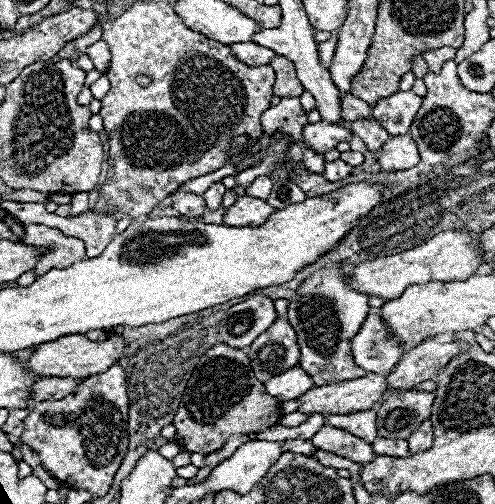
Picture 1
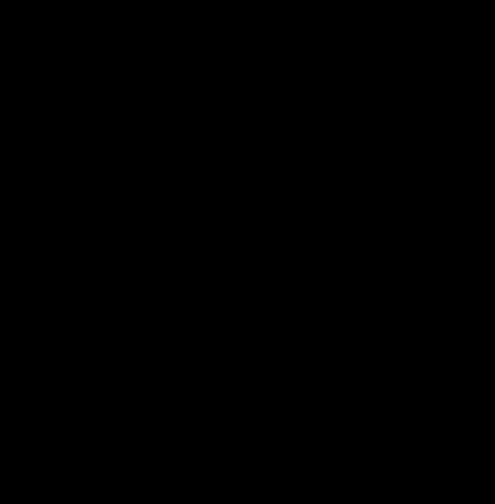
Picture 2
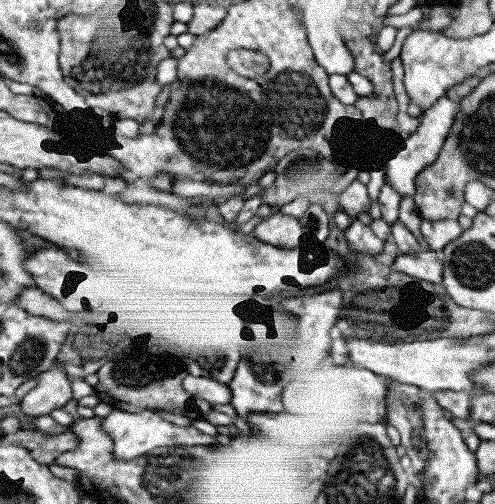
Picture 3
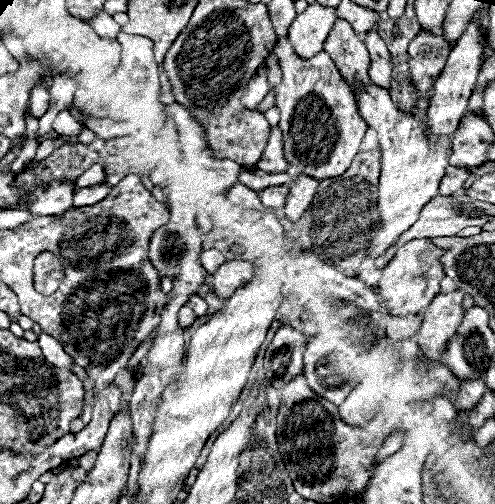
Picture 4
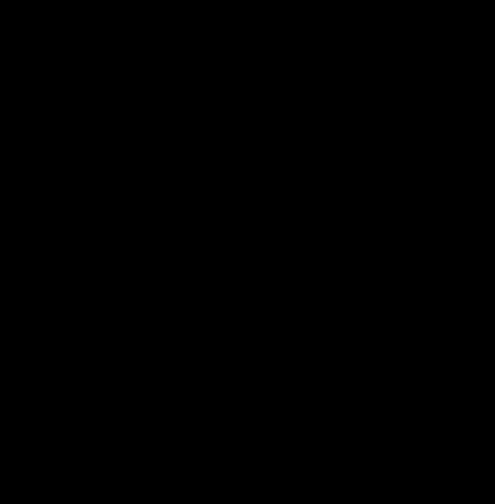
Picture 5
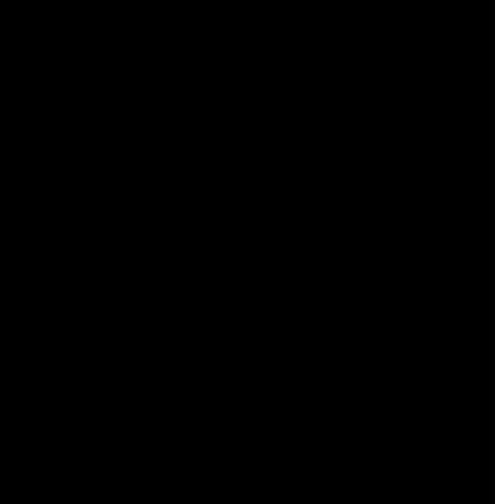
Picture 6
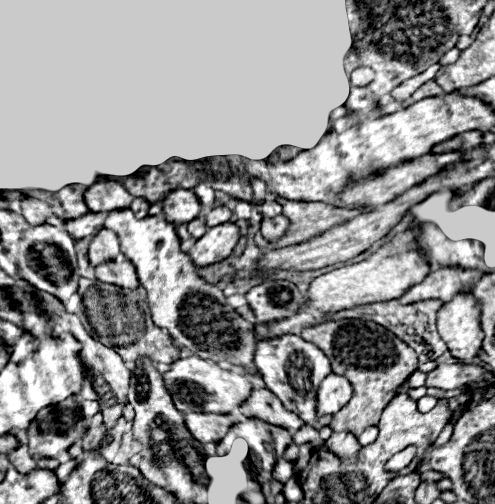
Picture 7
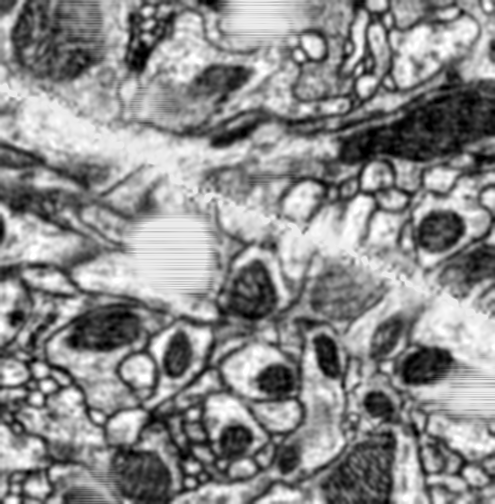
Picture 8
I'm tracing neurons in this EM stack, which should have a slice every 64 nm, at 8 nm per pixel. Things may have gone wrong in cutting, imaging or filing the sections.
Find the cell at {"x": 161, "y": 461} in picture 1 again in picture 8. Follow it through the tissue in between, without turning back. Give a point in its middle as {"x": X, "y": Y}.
{"x": 4, "y": 310}

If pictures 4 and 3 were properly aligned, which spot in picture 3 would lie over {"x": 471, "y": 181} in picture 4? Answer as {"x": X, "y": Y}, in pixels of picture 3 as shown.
{"x": 447, "y": 418}

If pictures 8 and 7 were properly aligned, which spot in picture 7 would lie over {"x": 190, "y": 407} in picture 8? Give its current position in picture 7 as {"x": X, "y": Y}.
{"x": 289, "y": 433}

